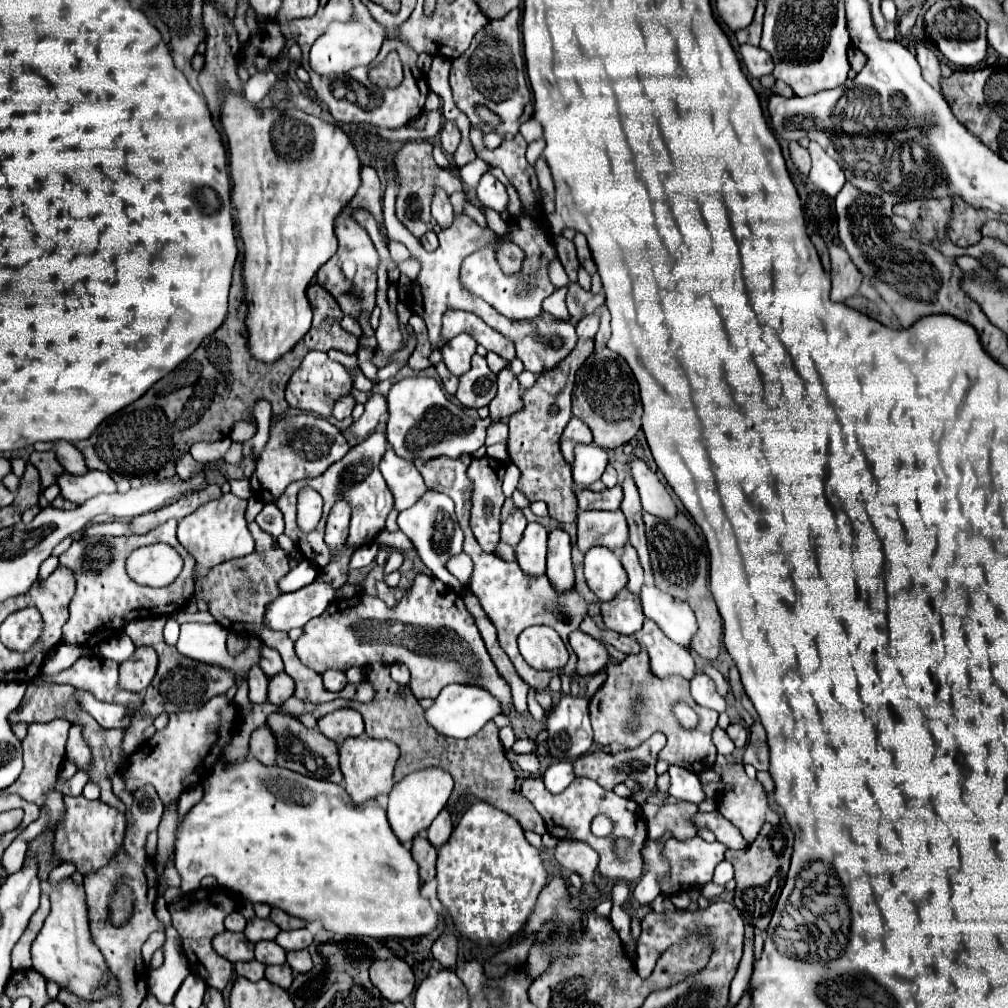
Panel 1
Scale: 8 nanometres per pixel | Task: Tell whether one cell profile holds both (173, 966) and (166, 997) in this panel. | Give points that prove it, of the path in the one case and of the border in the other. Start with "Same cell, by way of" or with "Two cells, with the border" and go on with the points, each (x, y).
Same cell, by way of (166, 982)

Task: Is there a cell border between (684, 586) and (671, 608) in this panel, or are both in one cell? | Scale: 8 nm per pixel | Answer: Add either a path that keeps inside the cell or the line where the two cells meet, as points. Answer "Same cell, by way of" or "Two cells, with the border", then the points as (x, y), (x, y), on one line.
Two cells, with the border (652, 580), (658, 589), (661, 589), (664, 593), (669, 593), (676, 599), (685, 601), (692, 608), (696, 616), (697, 631), (692, 637), (690, 649)

